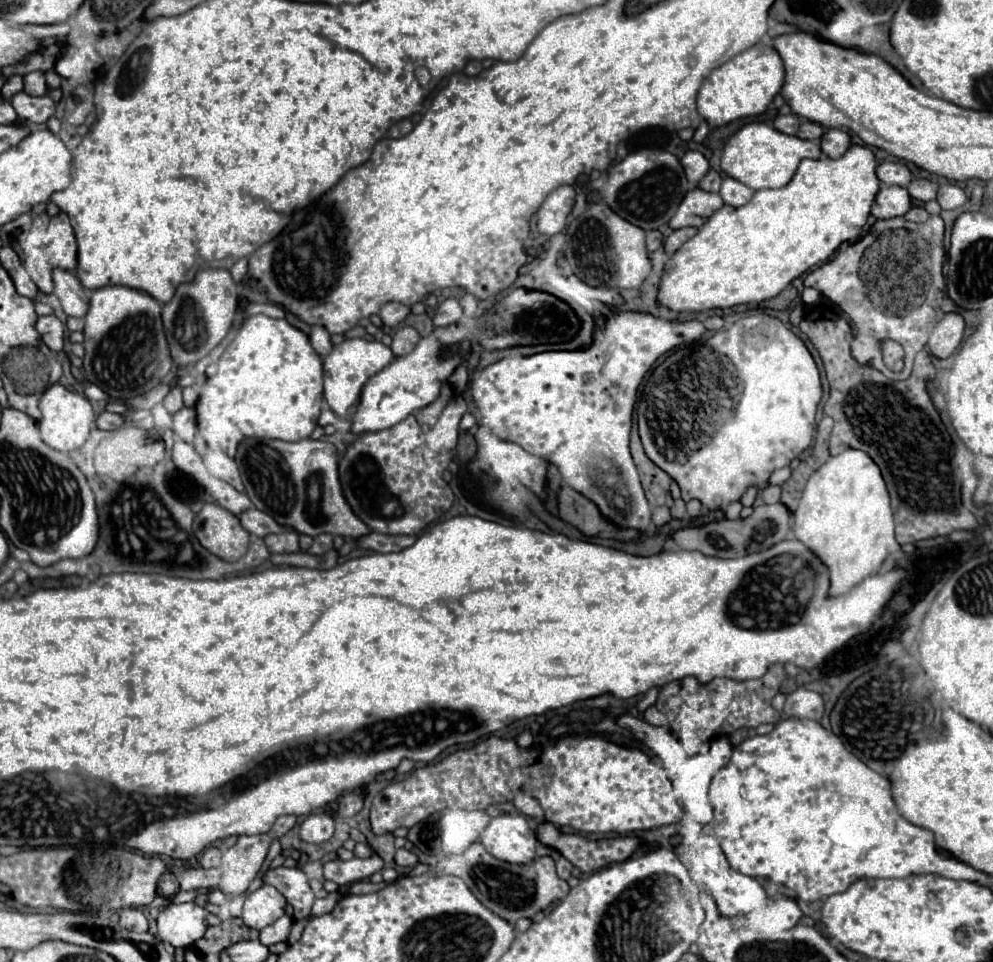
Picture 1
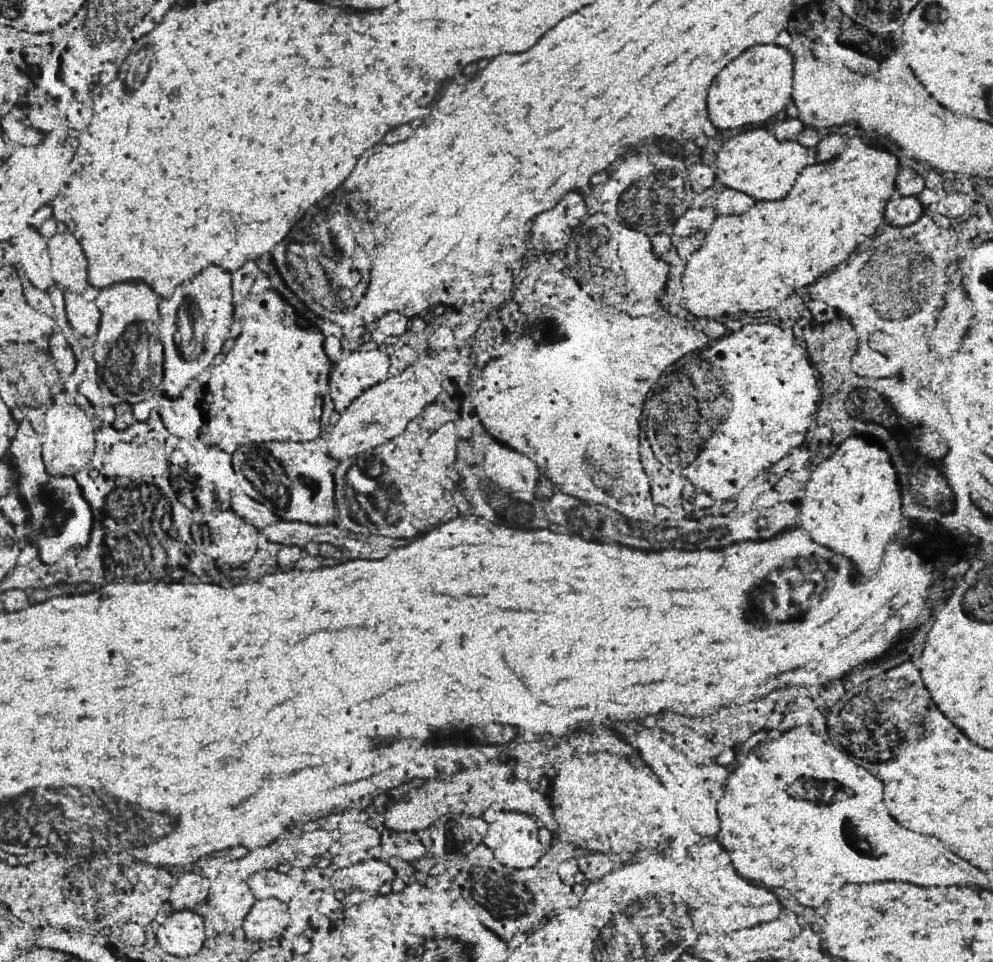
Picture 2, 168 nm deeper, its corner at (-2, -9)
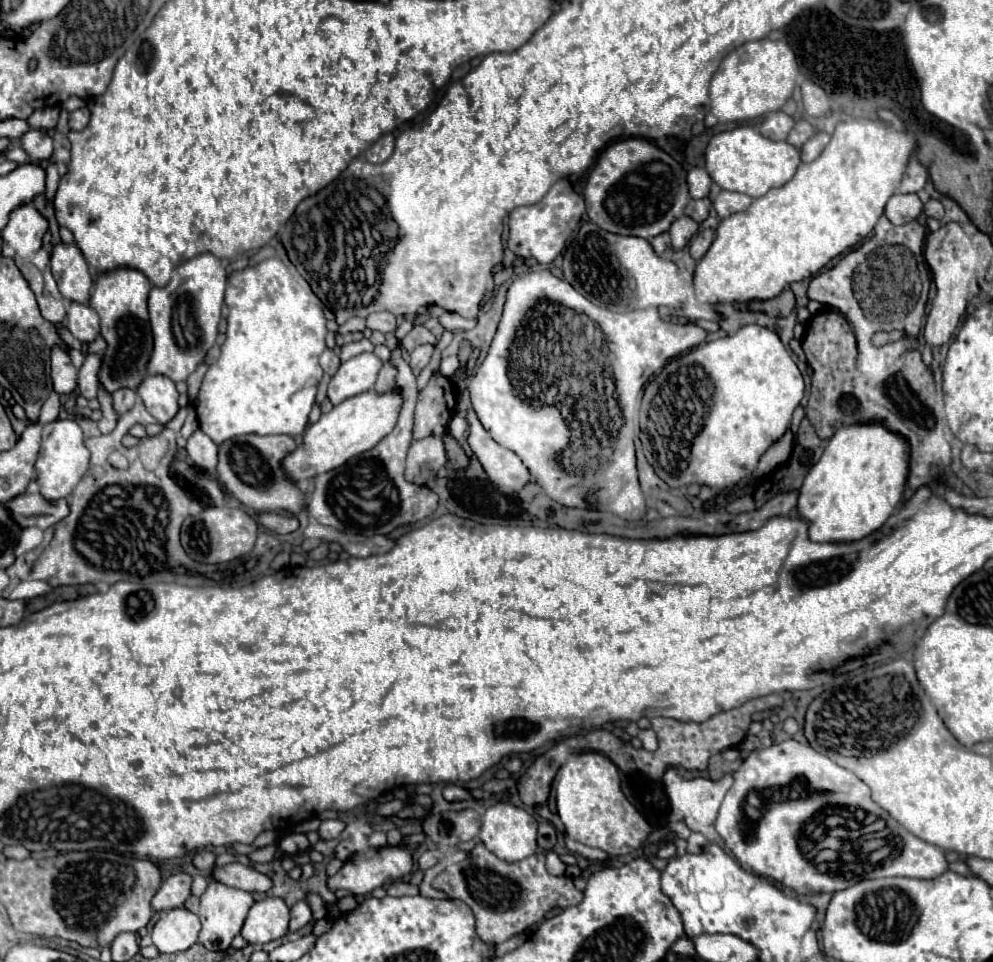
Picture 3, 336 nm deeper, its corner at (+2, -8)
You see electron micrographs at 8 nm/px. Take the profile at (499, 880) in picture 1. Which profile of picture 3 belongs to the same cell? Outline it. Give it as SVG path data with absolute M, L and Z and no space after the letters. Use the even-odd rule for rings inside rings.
M481 842L463 862L449 864L435 880L433 888L451 898L463 900L475 914L477 936L493 946L541 922L551 908L567 908L579 904L583 894L573 886L569 876L551 876L545 870L545 854L537 852L521 862L503 862L493 856Z

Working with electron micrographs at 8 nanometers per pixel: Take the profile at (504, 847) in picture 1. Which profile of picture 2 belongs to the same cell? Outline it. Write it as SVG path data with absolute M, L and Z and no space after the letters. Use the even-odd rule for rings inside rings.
M499 811L495 821L489 823L483 843L503 865L525 869L537 865L541 857L537 833L539 823L533 815L519 811Z

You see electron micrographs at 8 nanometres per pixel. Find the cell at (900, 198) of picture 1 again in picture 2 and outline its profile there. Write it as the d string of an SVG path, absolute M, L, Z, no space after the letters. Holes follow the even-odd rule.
M895 193L885 207L885 221L889 225L907 227L921 217L921 211L923 211L923 205L919 197L903 197Z

